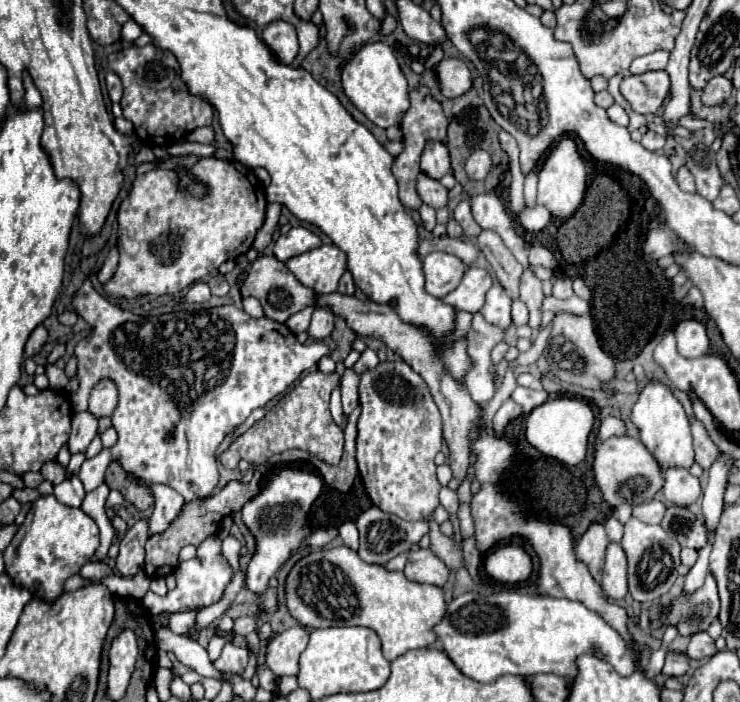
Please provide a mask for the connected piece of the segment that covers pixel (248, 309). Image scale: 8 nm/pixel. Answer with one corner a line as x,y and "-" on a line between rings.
244,298
242,304
244,304
244,312
248,316
252,316
252,318
262,318
264,316
264,310
262,310
262,306
256,298

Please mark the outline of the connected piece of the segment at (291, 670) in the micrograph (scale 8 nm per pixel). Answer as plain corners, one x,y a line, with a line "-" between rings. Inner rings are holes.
290,628
270,640
266,650
266,666
276,678
298,676
298,658
308,644
308,632
304,628

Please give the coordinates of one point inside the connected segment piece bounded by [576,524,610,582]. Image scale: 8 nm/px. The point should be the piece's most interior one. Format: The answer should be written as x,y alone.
590,550

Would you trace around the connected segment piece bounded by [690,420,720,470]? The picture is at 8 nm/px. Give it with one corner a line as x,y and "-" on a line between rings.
692,420
690,428
692,428
692,438
694,438
696,462
708,470
720,458
720,448
712,442
712,438
708,436
708,432
700,420

